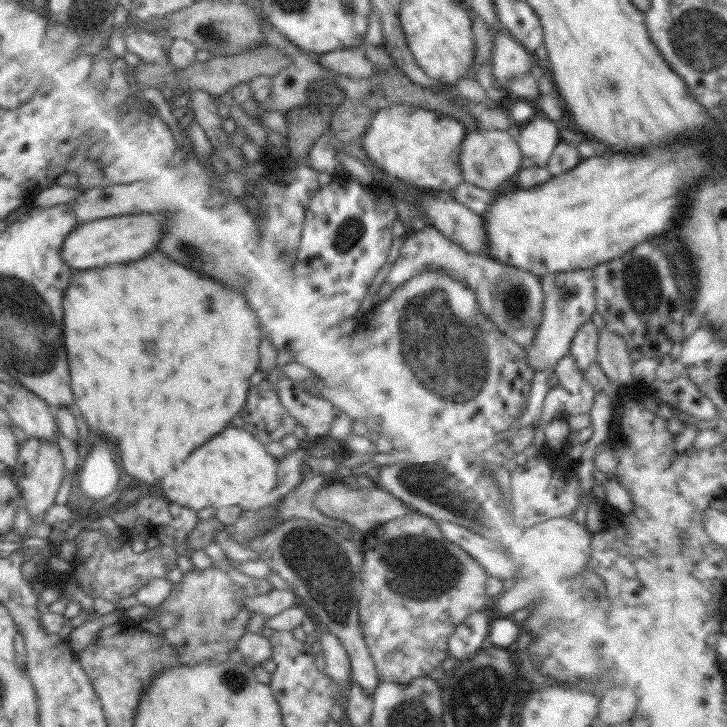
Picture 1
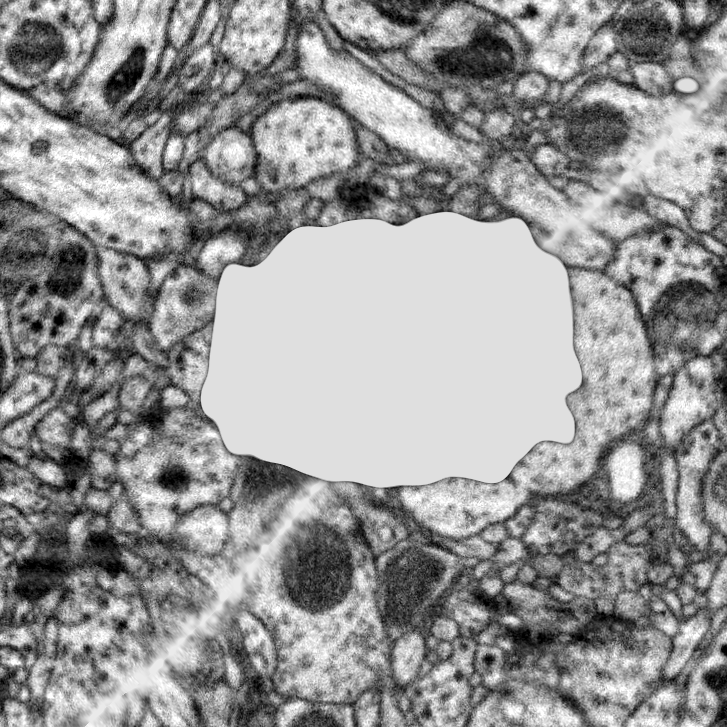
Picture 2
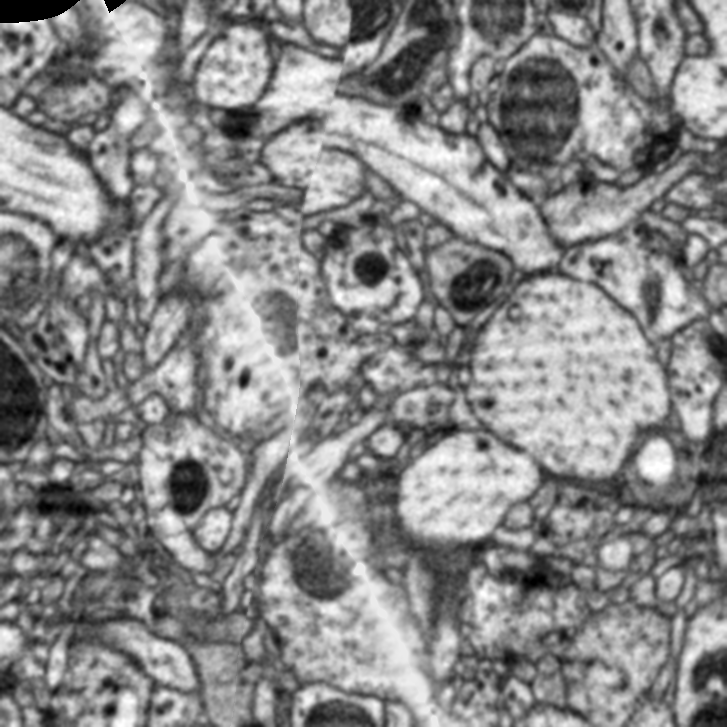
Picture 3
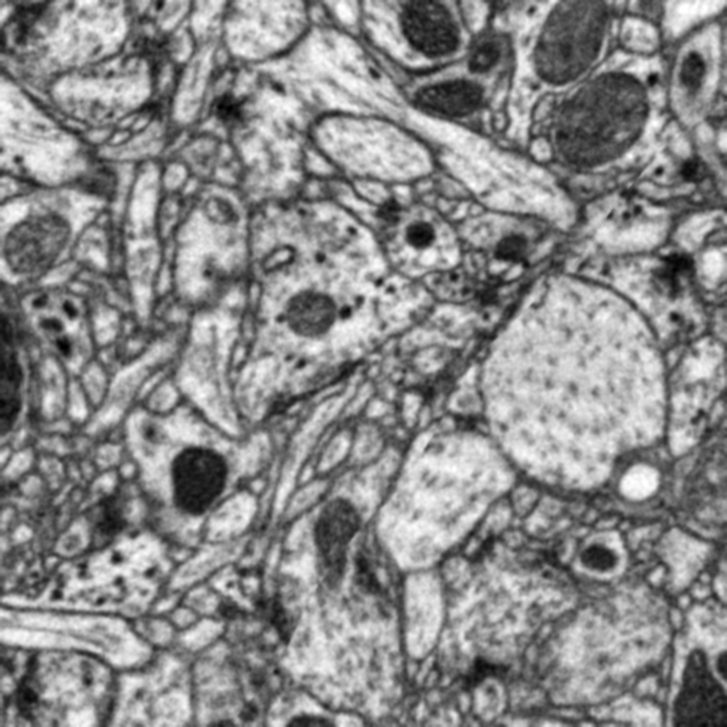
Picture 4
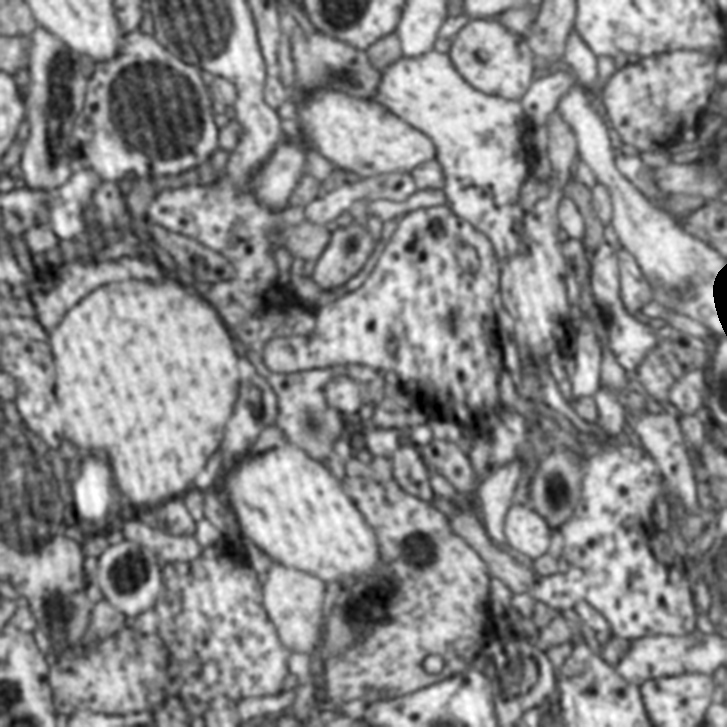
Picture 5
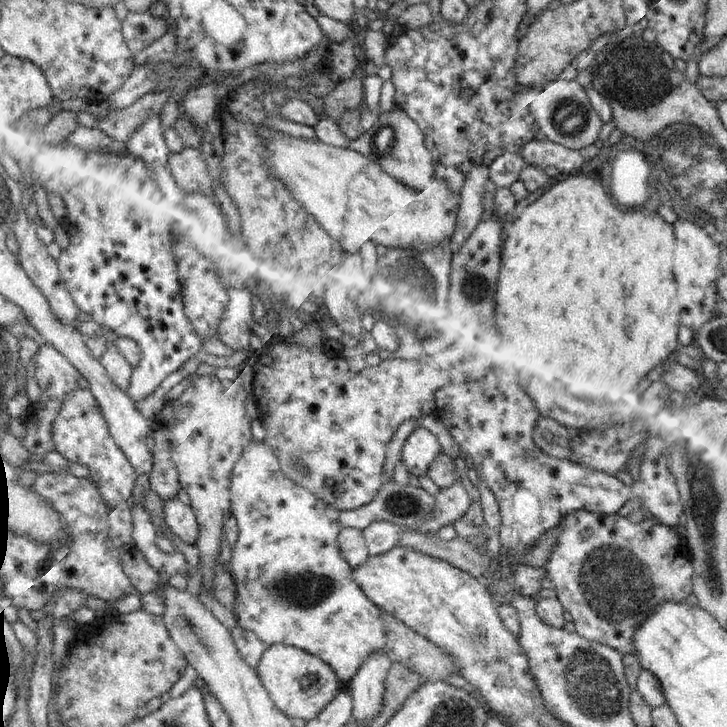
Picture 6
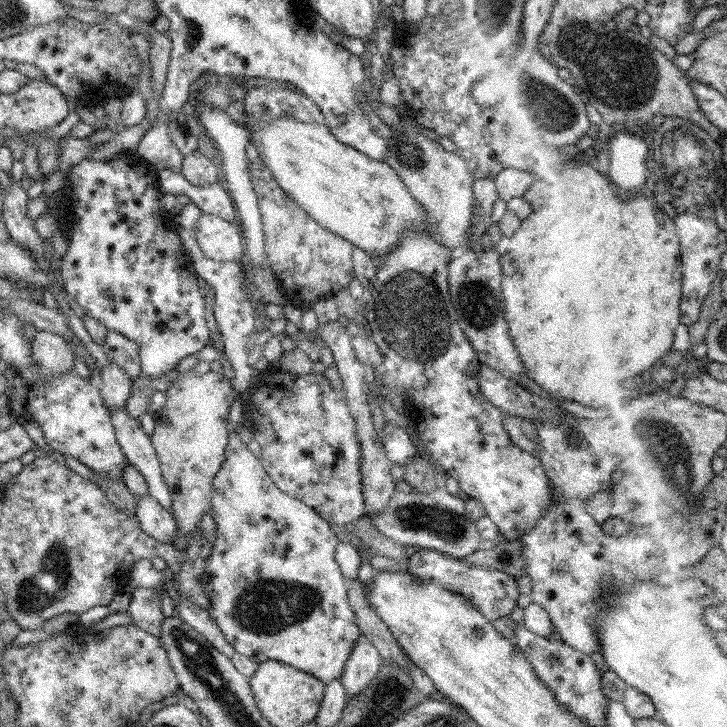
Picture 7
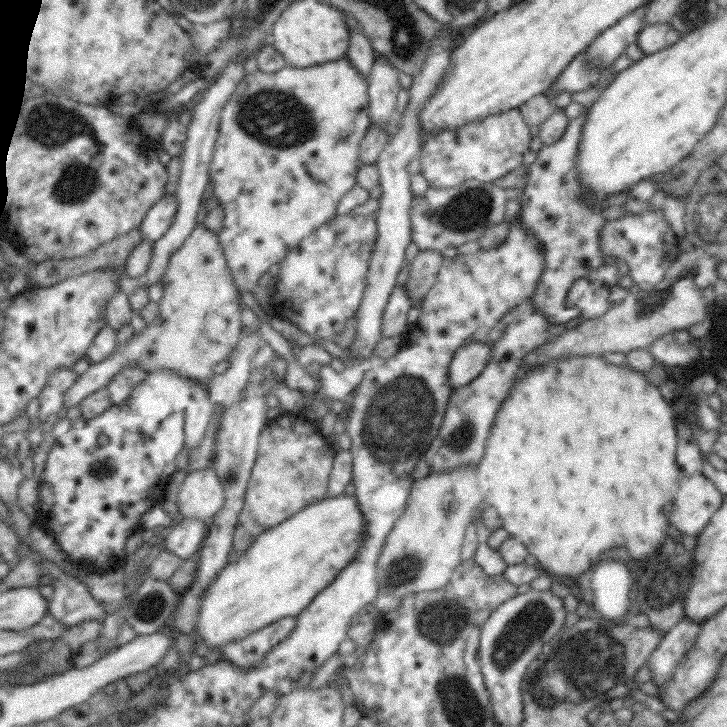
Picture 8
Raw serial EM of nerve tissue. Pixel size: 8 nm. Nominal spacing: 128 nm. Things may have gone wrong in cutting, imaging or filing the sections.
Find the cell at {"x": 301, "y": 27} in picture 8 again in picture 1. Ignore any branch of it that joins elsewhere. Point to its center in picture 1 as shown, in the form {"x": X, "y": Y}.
{"x": 439, "y": 32}

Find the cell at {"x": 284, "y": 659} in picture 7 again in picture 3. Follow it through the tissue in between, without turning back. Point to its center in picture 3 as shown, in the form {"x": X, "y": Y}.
{"x": 455, "y": 183}

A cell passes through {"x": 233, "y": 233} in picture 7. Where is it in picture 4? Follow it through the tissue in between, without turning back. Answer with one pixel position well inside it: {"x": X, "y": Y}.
{"x": 233, "y": 518}

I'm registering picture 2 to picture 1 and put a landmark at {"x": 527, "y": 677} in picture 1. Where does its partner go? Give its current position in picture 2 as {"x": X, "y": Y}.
{"x": 218, "y": 698}

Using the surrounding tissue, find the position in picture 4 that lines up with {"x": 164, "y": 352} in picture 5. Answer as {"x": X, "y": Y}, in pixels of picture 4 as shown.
{"x": 563, "y": 356}

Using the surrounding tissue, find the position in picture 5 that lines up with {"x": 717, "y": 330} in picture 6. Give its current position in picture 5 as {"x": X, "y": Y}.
{"x": 10, "y": 336}

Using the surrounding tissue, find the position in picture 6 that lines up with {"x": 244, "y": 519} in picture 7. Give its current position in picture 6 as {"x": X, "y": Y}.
{"x": 257, "y": 506}

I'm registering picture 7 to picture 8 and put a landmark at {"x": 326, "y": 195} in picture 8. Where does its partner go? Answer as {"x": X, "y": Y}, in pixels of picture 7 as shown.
{"x": 311, "y": 535}

